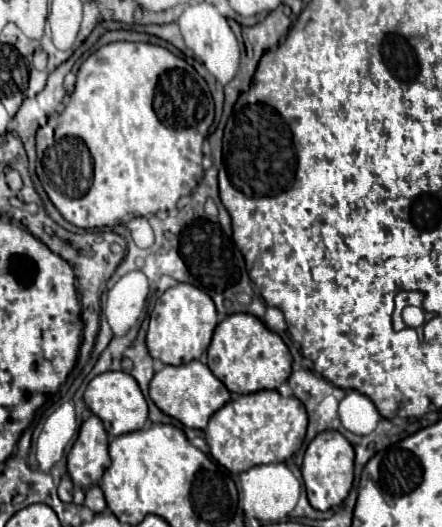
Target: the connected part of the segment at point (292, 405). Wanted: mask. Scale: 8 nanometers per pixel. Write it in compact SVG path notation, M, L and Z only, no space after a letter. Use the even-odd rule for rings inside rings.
M264 389L248 395L232 395L232 399L210 417L206 427L206 443L212 457L220 465L232 473L242 473L262 463L288 461L300 449L306 435L306 425L308 415L302 401Z

